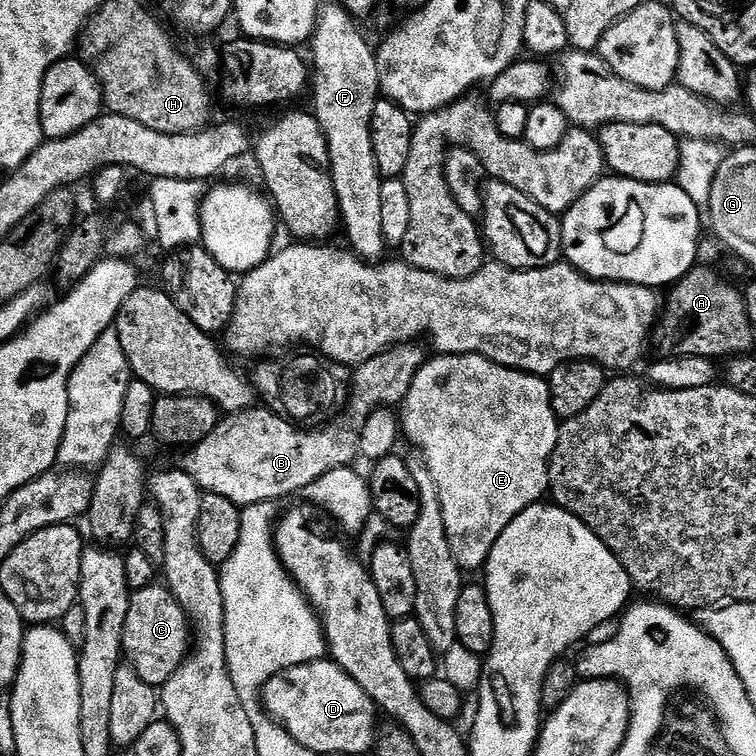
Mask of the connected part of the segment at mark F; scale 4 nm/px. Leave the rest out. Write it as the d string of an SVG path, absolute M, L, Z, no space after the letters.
M323 3L316 20L310 47L312 47L312 68L314 71L314 92L316 88L316 121L322 126L324 137L330 150L332 162L332 181L340 202L342 232L348 235L351 251L361 260L380 262L385 259L384 235L382 234L382 177L378 162L374 158L372 141L372 115L376 101L381 99L380 79L375 49L358 30L355 17L349 15L341 3Z

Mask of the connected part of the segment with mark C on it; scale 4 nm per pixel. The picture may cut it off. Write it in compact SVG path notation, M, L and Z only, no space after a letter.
M154 583L148 588L133 592L130 614L126 614L124 656L142 678L142 682L163 686L174 674L174 670L182 666L189 651L190 621L172 591L167 586Z

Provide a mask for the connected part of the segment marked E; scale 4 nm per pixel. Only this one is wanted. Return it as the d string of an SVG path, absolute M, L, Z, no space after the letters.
M436 354L433 357L433 360L431 357L416 371L414 382L410 382L410 390L406 394L402 407L399 409L398 419L402 425L403 435L405 437L409 436L417 444L413 445L428 463L430 474L438 486L438 498L446 518L448 541L458 566L461 570L468 570L468 568L483 569L487 565L490 550L494 546L494 542L498 542L502 530L506 530L506 526L510 526L510 522L514 522L514 518L518 518L518 514L522 514L522 510L526 510L531 504L539 504L545 499L546 493L549 491L548 462L556 449L561 421L552 409L550 390L545 377L534 376L531 372L519 372L517 368L507 368L490 358L478 354L458 354L457 356Z

